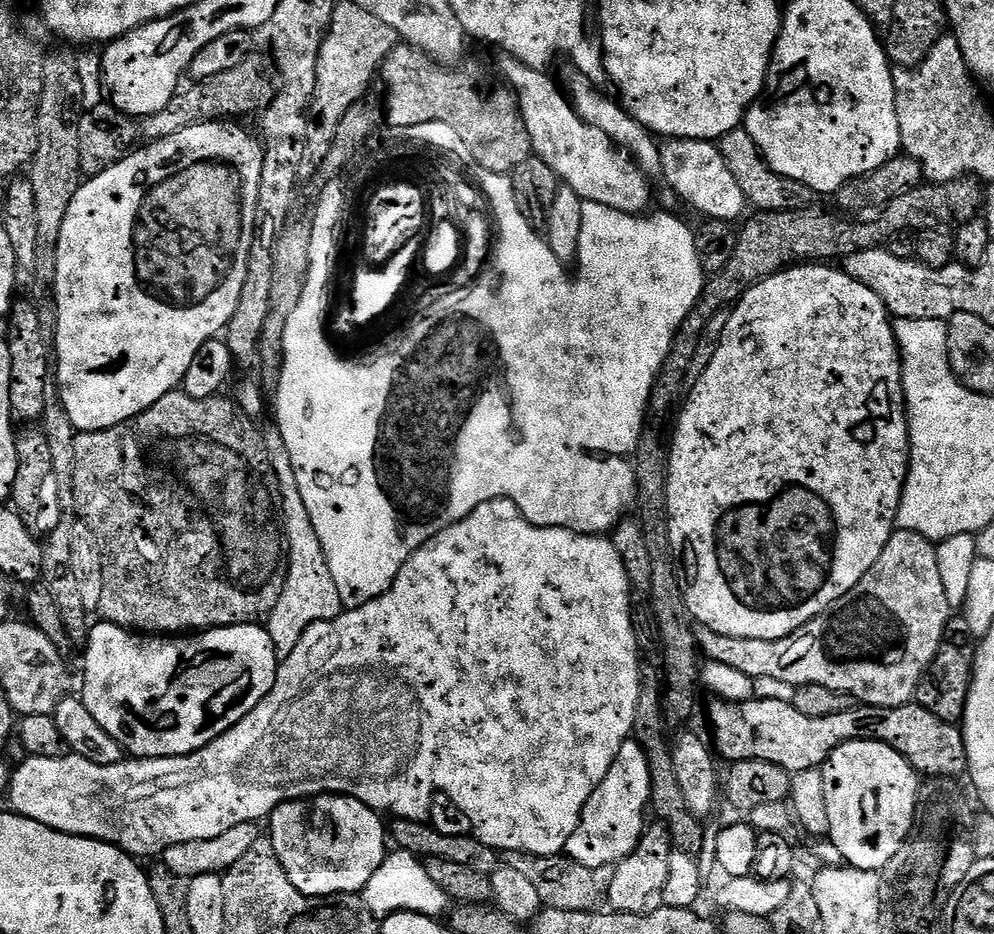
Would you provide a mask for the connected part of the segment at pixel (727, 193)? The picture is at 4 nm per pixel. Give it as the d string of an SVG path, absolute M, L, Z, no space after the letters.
M669 139L660 150L660 172L668 179L667 187L683 203L685 200L693 204L701 212L701 217L736 222L736 219L739 221L745 215L746 201L742 186L738 186L734 174L730 174L730 166L726 166L715 143L707 140Z

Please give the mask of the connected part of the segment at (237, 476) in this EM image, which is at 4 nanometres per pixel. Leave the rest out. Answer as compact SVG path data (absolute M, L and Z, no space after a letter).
M177 390L158 398L154 406L142 410L134 418L122 422L118 426L97 432L77 432L74 438L74 462L72 463L72 500L76 503L76 508L80 511L79 519L92 531L98 545L99 555L102 557L100 573L102 574L102 598L98 609L98 616L101 621L109 624L119 624L120 627L129 630L143 630L148 634L188 634L193 630L207 630L210 628L228 628L232 624L254 624L263 621L274 610L278 598L284 589L284 580L288 577L288 558L286 555L286 541L284 539L284 521L280 511L280 491L278 482L274 474L274 466L270 466L270 454L264 445L264 433L258 427L257 421L247 417L239 407L235 399L227 400L224 394L217 394L208 398L192 398L190 394L183 390Z

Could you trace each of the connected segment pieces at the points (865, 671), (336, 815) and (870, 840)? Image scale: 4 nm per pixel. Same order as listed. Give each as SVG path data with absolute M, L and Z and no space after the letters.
M896 530L886 542L886 550L878 554L878 562L866 570L862 582L791 636L777 640L730 638L709 628L697 627L696 646L705 661L730 666L730 670L738 670L738 674L746 674L752 681L775 678L790 682L790 686L796 689L826 686L826 690L838 690L853 696L861 705L870 708L893 708L917 699L920 683L945 643L944 631L951 616L954 616L954 610L946 602L946 590L938 574L936 544L920 532Z
M309 796L307 800L288 800L274 809L270 817L270 839L278 854L278 862L282 862L290 882L294 882L304 896L350 896L363 893L384 861L386 824L380 820L383 820L381 813L352 796Z
M846 742L842 746L838 746L838 750L834 750L834 754L830 754L830 758L822 765L824 773L824 785L826 786L826 811L830 814L830 830L828 836L834 847L840 851L840 856L845 865L850 868L857 868L863 872L880 872L890 862L890 858L894 858L894 854L898 854L898 850L908 842L908 835L912 833L912 823L916 817L916 799L920 793L922 783L921 777L910 766L910 762L906 758L902 758L902 754L898 754L898 750L894 750L890 746L886 746L882 742Z

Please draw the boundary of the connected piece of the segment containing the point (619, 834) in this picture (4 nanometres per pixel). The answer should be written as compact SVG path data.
M629 738L622 750L618 750L618 758L614 758L614 766L610 766L606 778L598 782L598 790L590 794L590 802L586 802L580 815L578 830L568 839L567 857L593 870L608 870L619 864L636 849L646 831L644 815L649 815L651 798L646 754L636 739Z

